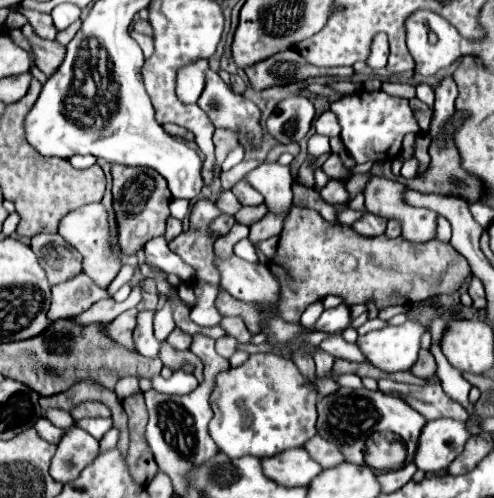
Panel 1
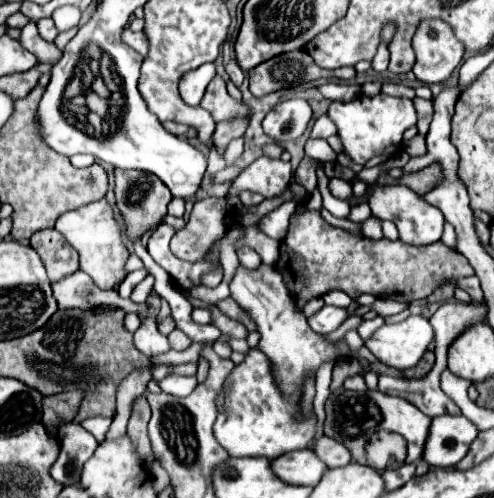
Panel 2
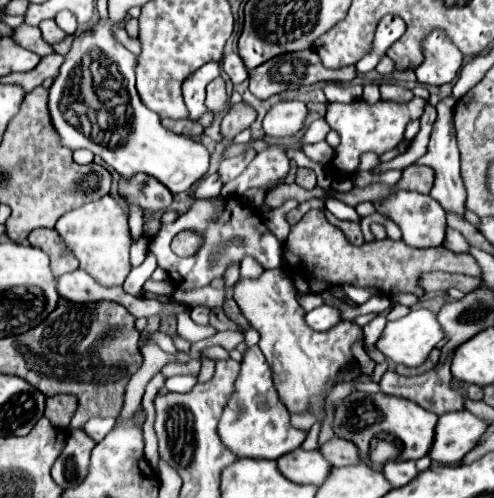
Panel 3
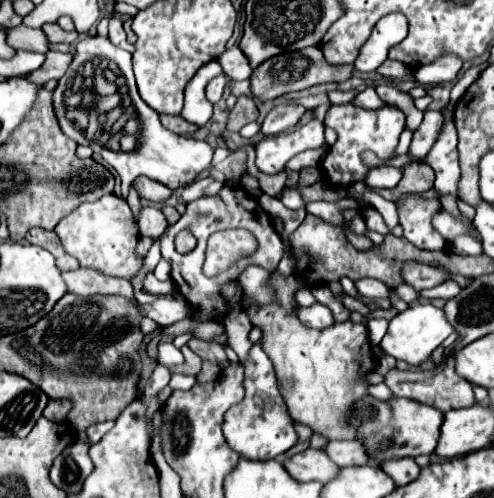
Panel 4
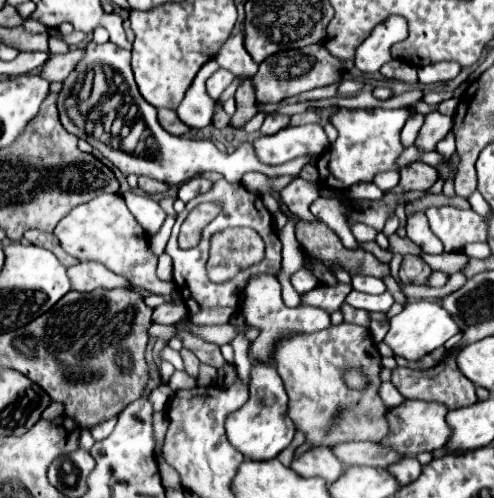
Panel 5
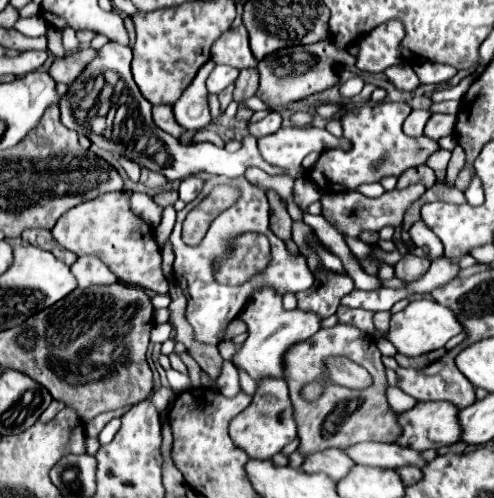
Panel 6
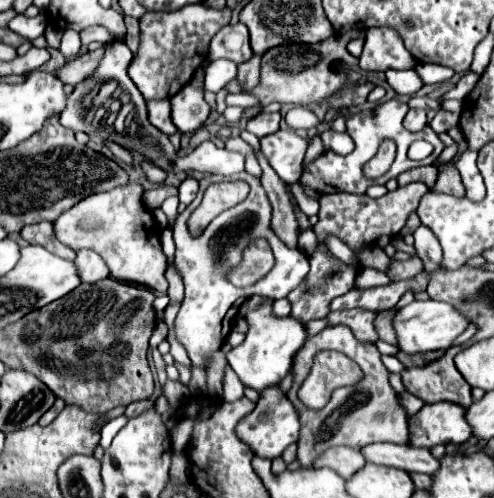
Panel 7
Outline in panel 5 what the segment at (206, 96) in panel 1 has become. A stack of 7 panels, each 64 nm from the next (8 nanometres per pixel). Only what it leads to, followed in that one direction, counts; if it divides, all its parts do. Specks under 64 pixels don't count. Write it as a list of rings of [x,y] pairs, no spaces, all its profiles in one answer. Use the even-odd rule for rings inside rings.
[[[220,68],[218,72],[214,72],[210,78],[208,78],[208,82],[206,82],[206,88],[208,88],[208,94],[214,98],[214,100],[218,100],[220,98],[220,94],[224,92],[224,80],[234,80],[236,76],[232,76],[232,72],[230,70],[224,70],[224,68]]]

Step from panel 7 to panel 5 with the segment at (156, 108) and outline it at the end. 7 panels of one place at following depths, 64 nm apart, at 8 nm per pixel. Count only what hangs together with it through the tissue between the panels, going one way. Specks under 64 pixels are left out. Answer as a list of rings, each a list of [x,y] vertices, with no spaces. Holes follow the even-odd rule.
[[[158,108],[158,122],[166,132],[170,132],[174,136],[182,136],[182,134],[186,134],[190,130],[186,124],[182,124],[178,120],[176,112],[170,110],[170,108]]]

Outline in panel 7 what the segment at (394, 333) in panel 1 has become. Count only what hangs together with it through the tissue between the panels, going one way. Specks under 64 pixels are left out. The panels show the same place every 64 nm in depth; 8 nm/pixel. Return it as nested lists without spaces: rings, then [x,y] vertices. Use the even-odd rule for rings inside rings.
[[[428,298],[428,300],[414,300],[412,304],[400,308],[394,318],[394,328],[398,334],[398,348],[408,354],[448,350],[454,344],[454,340],[468,328],[468,318],[452,304]]]

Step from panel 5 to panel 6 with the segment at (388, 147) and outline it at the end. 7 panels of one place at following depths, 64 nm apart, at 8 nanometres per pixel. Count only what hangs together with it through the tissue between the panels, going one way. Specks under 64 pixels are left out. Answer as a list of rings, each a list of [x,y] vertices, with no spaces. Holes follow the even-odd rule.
[[[380,102],[380,104],[364,104],[362,108],[348,110],[342,116],[342,128],[344,136],[352,142],[350,152],[342,150],[326,150],[320,154],[316,166],[308,170],[308,178],[322,188],[324,192],[336,192],[332,186],[338,188],[338,192],[356,192],[362,184],[368,182],[380,182],[386,176],[400,176],[404,170],[412,166],[426,164],[426,160],[440,150],[438,142],[434,142],[428,136],[410,138],[402,130],[402,122],[410,114],[410,106],[406,102]],[[384,158],[384,164],[380,168],[372,168],[372,164]]]

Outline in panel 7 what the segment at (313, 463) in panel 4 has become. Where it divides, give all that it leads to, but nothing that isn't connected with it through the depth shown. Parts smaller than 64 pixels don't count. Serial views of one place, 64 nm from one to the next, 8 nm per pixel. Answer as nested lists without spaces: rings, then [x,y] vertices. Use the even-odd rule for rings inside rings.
[[[350,446],[328,448],[328,452],[324,452],[320,460],[316,460],[316,468],[322,466],[336,468],[336,472],[340,472],[340,476],[344,478],[352,478],[360,468],[364,468],[364,464],[368,464],[368,460],[360,452],[360,448],[350,448]]]

